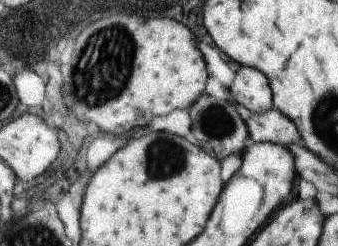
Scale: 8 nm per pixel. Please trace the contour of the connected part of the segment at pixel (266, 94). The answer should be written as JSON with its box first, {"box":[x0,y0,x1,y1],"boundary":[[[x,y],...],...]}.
{"box":[230,66,275,114],"boundary":[[[241,66],[230,88],[235,100],[250,111],[261,114],[275,107],[273,86],[259,69]]]}

